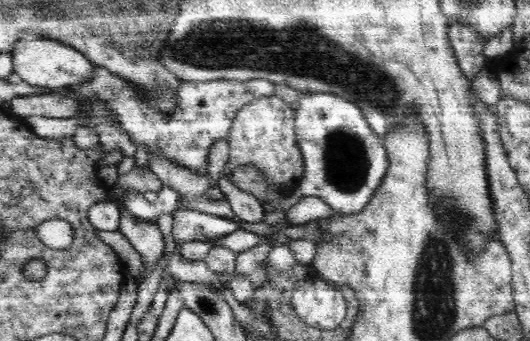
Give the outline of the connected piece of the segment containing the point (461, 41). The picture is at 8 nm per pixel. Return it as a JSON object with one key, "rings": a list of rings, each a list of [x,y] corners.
{"rings":[[[451,23],[447,33],[459,67],[471,83],[474,76],[486,67],[489,59],[484,55],[487,40],[476,29],[468,27],[466,23]]]}

